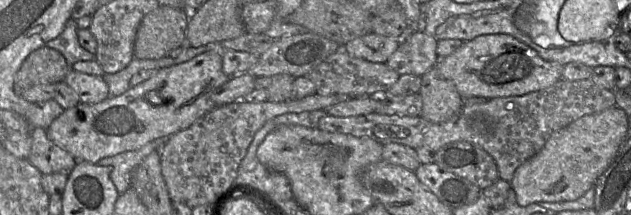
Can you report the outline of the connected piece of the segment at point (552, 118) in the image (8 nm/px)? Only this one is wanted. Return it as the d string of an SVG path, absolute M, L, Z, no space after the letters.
M561 78L546 89L522 96L467 99L459 114L443 123L433 123L422 116L384 115L372 112L349 117L327 114L319 120L317 128L331 133L367 137L383 144L399 143L414 150L424 147L432 152L452 142L466 141L489 153L497 164L499 177L510 183L516 169L537 154L554 132L583 116L599 113L615 105L614 90L601 88L591 79Z

